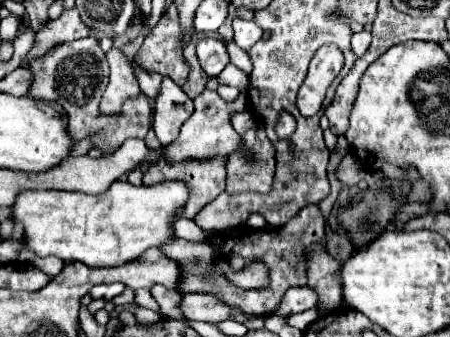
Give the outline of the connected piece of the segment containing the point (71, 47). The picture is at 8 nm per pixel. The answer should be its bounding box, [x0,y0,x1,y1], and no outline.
[25,37,151,153]

